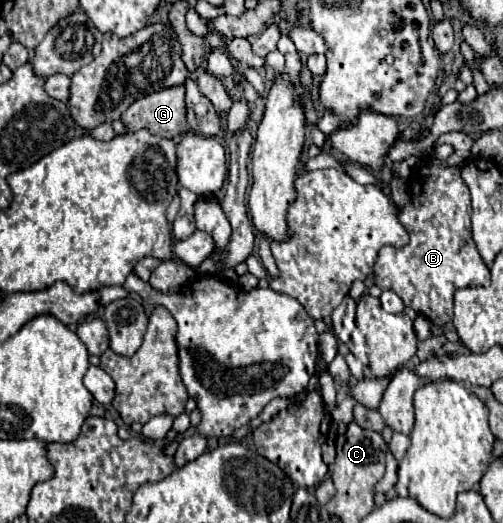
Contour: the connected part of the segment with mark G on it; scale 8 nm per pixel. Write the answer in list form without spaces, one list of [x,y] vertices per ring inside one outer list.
[[[184,87],[162,89],[158,93],[146,95],[134,101],[120,117],[128,133],[138,129],[148,129],[152,135],[164,139],[176,139],[188,133]]]

